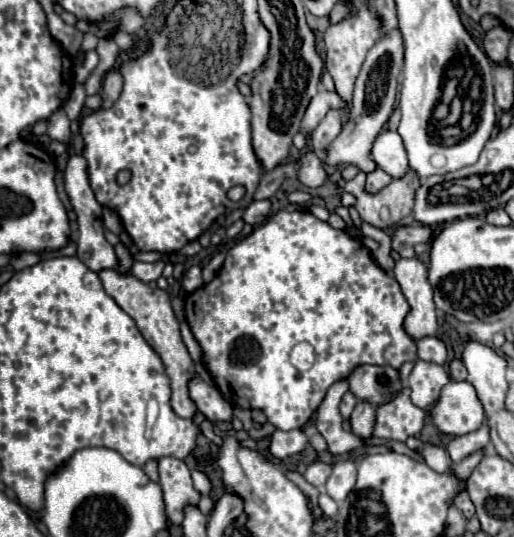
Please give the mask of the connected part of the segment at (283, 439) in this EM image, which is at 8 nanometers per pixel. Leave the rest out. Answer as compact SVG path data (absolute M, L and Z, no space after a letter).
M299 429L293 431L275 431L271 435L271 443L269 443L269 453L277 459L285 459L293 453L303 451L307 445L307 435Z

